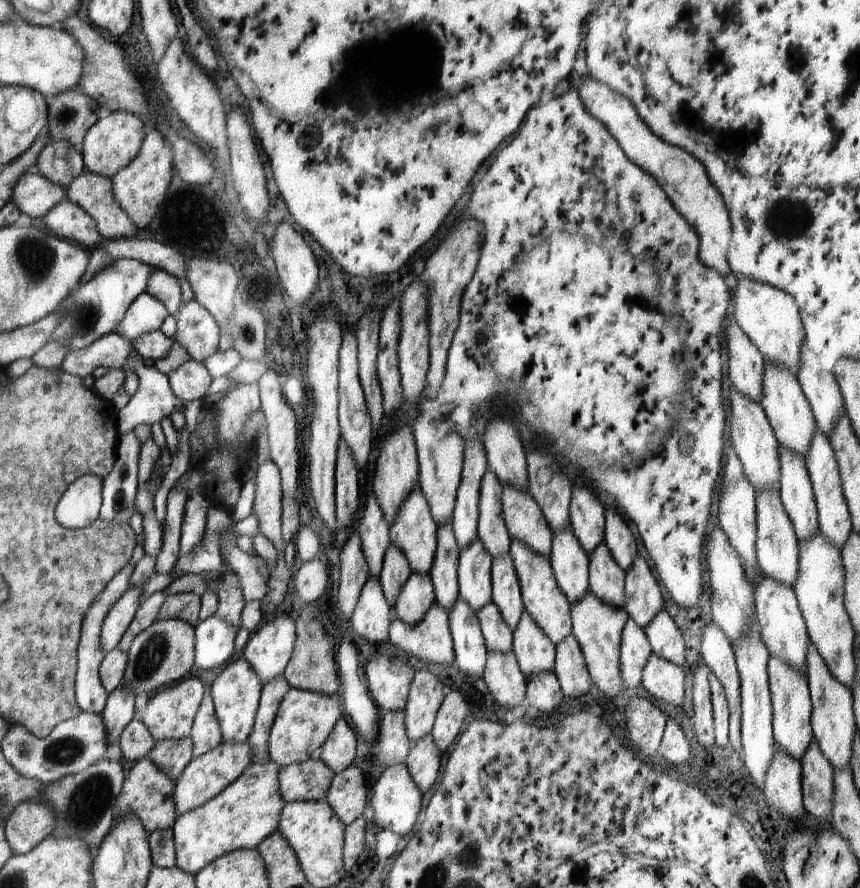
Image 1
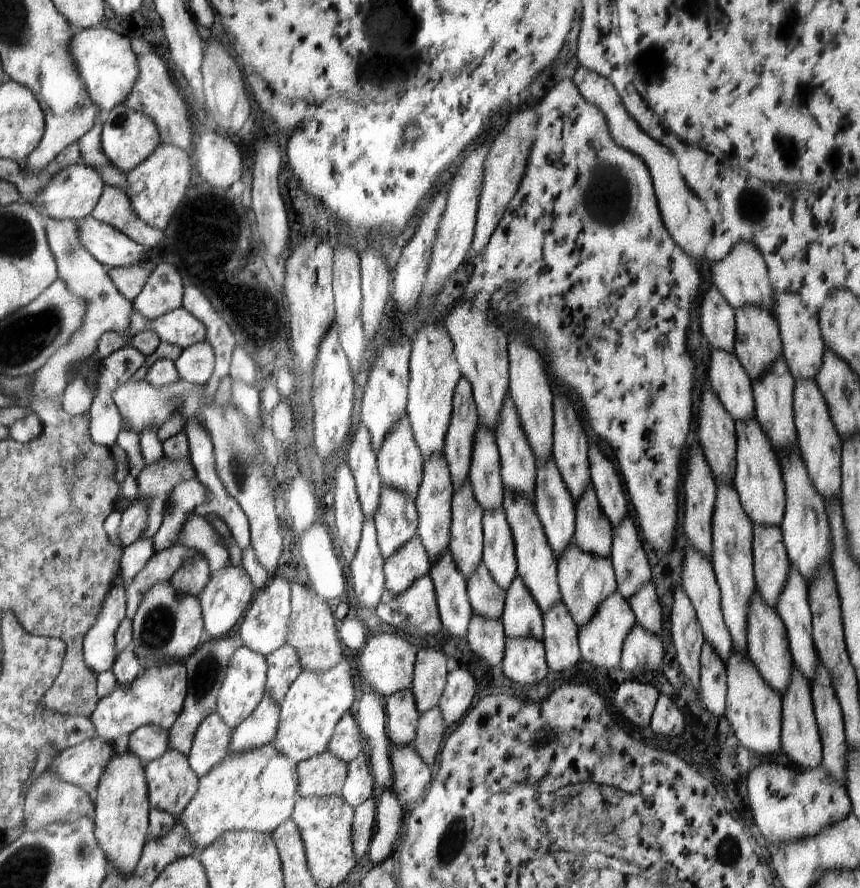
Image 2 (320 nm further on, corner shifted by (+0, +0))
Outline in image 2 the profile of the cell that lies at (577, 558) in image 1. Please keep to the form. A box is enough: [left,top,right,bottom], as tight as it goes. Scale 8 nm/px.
[533,456,576,560]

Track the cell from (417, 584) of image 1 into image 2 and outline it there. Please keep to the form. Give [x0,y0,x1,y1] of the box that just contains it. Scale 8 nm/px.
[384,536,431,594]

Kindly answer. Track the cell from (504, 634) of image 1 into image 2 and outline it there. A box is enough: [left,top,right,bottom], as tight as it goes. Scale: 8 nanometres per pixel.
[467,564,505,620]

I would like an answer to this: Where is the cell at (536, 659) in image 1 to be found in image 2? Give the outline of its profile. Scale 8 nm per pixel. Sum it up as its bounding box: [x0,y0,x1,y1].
[500,575,544,638]

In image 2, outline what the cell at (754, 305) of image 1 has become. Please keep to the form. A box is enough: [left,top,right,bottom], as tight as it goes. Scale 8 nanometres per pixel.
[710,241,774,312]

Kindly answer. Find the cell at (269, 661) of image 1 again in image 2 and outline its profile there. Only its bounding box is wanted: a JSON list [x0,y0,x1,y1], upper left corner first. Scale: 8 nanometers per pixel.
[236,576,290,656]

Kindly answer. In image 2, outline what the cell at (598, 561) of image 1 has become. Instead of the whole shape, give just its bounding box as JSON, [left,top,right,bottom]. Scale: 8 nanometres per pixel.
[574,485,613,558]

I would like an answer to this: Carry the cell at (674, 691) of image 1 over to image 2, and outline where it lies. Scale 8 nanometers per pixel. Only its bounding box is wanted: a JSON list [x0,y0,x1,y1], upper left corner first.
[620,624,664,672]

